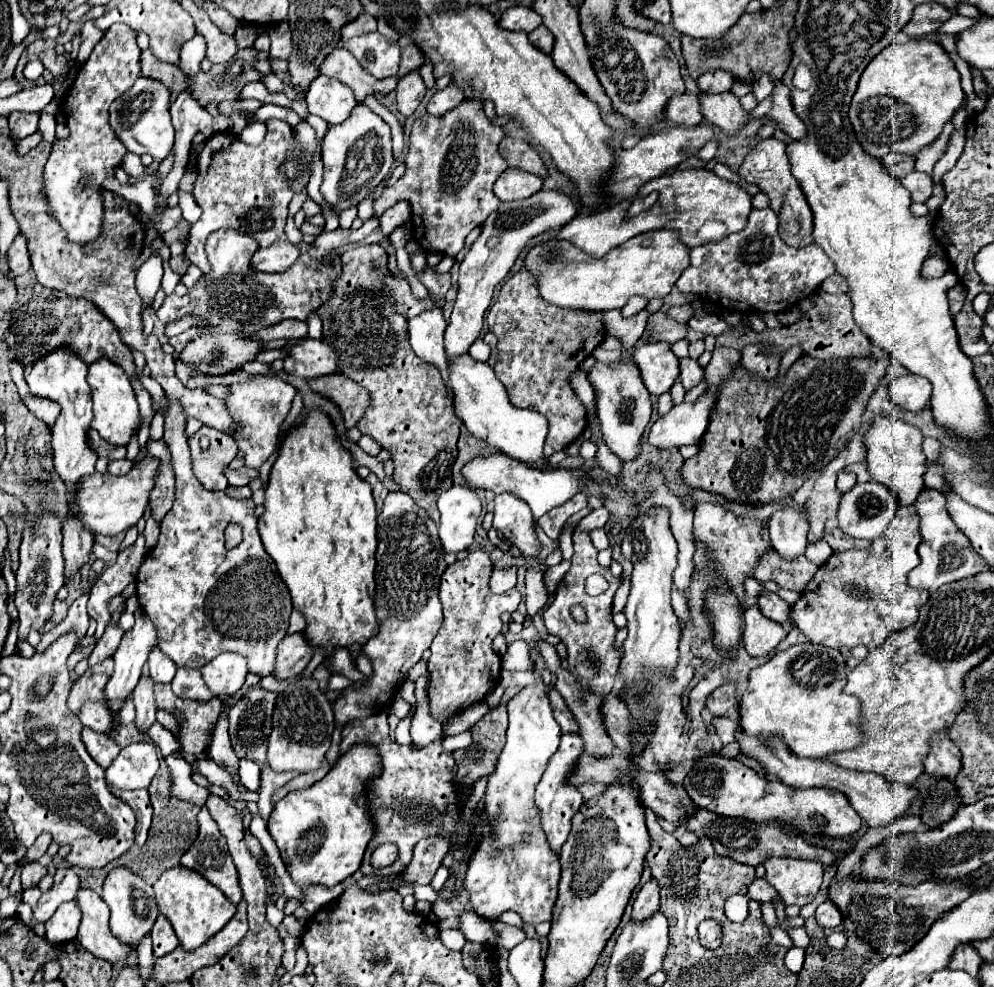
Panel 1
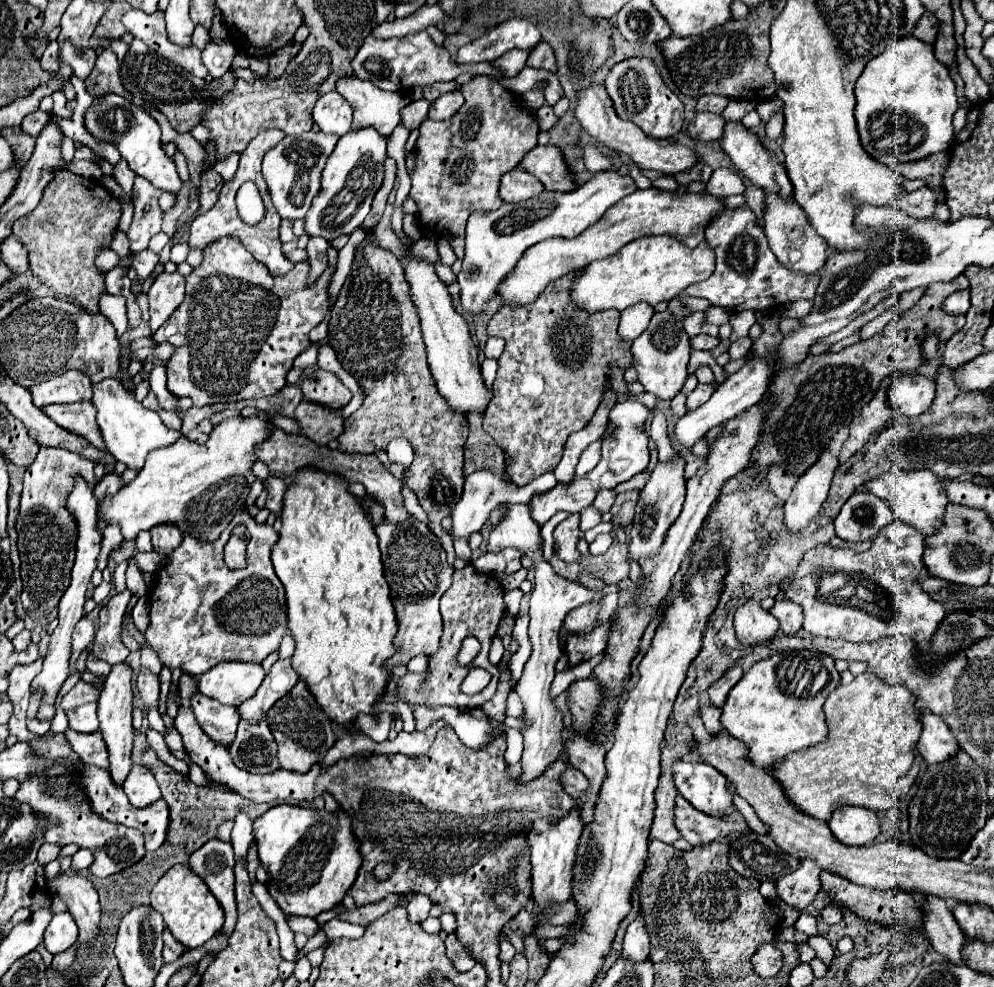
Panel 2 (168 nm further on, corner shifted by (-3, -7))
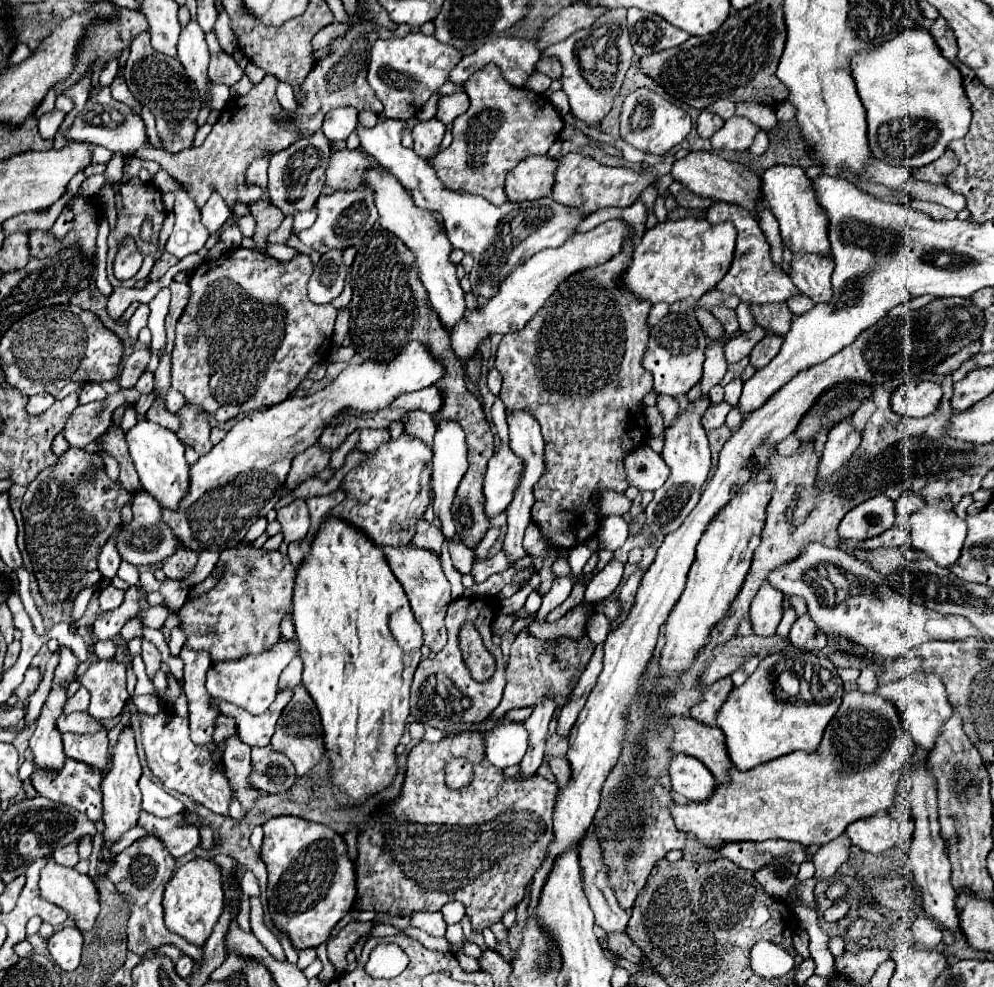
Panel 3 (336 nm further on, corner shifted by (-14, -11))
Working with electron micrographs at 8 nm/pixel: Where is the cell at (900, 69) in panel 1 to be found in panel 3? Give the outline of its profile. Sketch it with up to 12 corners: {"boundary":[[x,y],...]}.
{"boundary":[[928,30],[854,54],[874,158],[916,170],[966,136]]}

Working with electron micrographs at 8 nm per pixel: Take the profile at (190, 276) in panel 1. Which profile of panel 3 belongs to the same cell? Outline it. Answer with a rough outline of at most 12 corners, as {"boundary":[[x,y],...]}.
{"boundary":[[218,192],[206,202],[202,224],[212,248],[220,238],[220,228],[230,216],[230,208]]}

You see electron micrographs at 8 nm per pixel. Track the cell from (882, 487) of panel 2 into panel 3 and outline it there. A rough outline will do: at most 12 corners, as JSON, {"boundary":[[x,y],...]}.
{"boundary":[[906,492],[896,502],[896,516],[906,520],[924,506],[924,498]]}

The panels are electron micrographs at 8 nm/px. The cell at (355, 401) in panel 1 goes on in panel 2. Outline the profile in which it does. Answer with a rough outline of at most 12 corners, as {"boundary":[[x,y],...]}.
{"boundary":[[303,400],[301,434],[325,446],[343,434],[341,412]]}

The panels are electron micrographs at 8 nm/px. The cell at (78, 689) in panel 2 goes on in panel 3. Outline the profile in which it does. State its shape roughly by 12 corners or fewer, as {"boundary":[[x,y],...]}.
{"boundary":[[86,688],[64,704],[64,714],[84,712],[90,702]]}

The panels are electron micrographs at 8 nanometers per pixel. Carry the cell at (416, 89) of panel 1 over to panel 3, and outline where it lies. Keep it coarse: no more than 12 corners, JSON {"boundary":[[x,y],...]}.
{"boundary":[[436,118],[412,132],[420,158],[432,164],[446,126]]}

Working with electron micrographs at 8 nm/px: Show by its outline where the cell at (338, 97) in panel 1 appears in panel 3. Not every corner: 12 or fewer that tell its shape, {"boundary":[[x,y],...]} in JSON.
{"boundary":[[334,108],[322,132],[330,142],[346,140],[358,126],[356,108]]}

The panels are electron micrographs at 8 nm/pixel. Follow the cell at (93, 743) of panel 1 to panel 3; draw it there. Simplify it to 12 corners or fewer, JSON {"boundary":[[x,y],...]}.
{"boundary":[[62,734],[64,754],[94,768],[106,766],[108,738]]}

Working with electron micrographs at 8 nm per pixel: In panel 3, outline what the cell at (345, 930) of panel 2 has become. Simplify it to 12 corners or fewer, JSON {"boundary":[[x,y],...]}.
{"boundary":[[416,912],[410,926],[426,930],[434,938],[444,938],[446,922],[440,912]]}

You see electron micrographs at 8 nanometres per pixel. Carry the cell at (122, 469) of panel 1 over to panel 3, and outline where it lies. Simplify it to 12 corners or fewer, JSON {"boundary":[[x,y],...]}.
{"boundary":[[114,536],[102,546],[98,570],[104,578],[114,578],[120,566]]}

